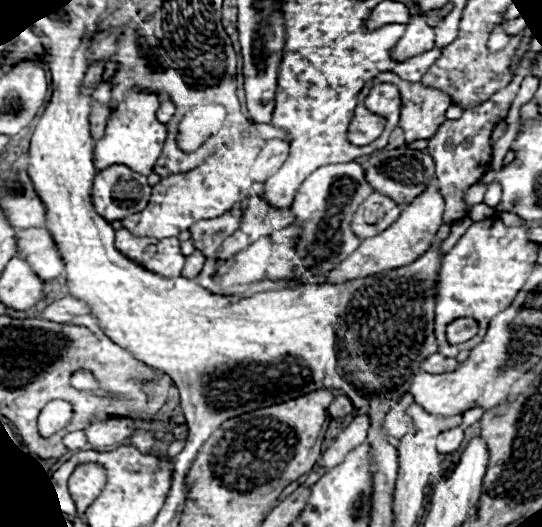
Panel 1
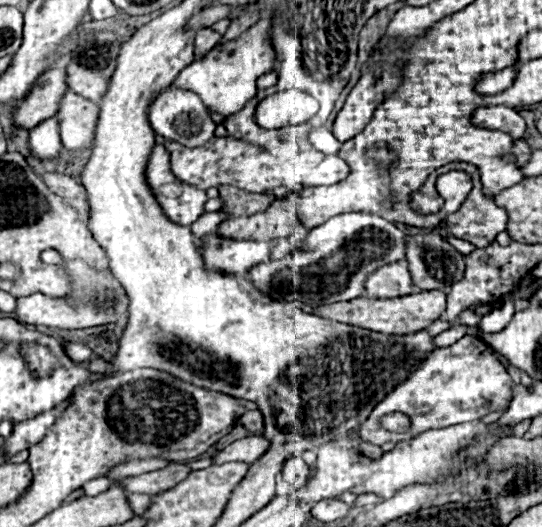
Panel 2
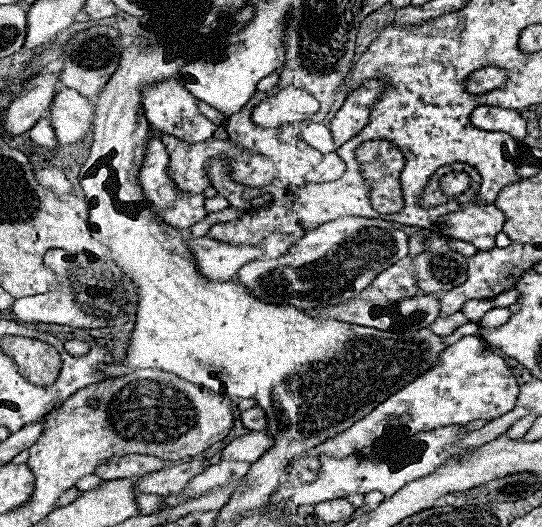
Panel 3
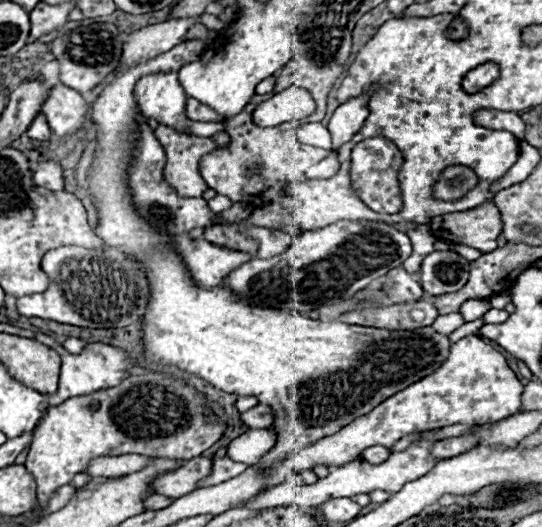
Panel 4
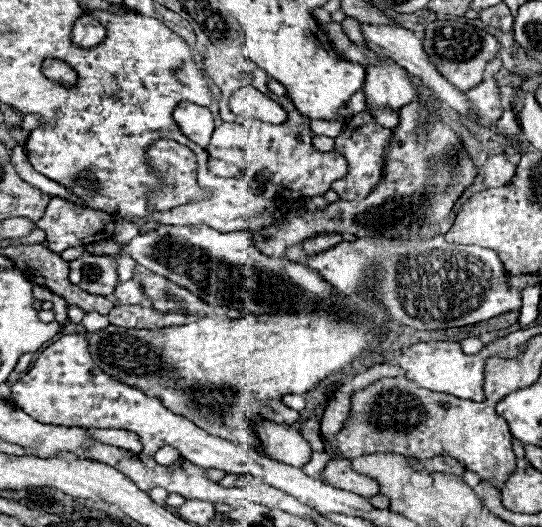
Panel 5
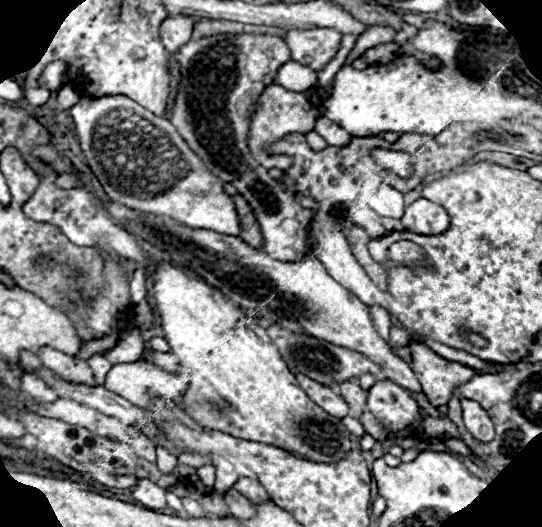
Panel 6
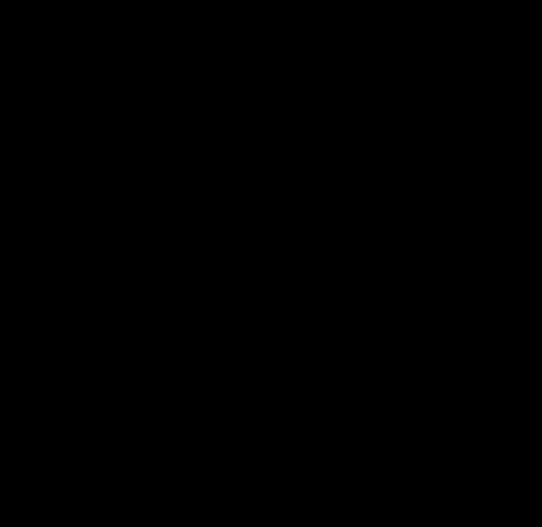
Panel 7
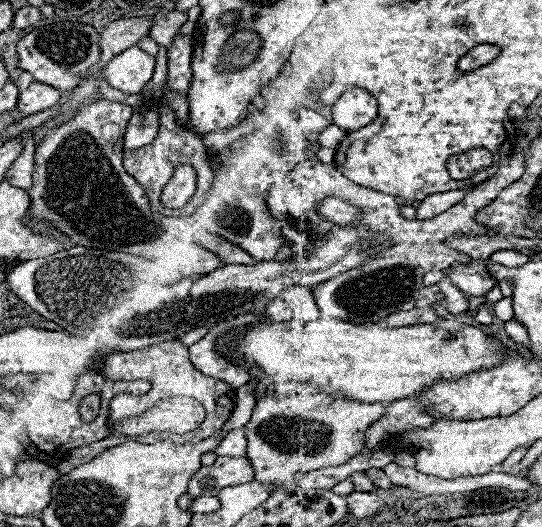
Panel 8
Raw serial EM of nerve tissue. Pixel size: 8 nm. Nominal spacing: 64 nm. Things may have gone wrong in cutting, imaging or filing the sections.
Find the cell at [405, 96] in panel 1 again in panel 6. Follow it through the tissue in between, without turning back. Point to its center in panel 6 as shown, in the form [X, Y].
[439, 380]

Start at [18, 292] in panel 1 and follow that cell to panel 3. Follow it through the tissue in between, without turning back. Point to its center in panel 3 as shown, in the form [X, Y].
[43, 133]

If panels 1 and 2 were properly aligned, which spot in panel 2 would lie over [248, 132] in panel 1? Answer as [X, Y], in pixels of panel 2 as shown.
[324, 141]

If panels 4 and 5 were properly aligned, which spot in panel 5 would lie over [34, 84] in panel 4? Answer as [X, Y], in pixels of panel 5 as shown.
[507, 84]

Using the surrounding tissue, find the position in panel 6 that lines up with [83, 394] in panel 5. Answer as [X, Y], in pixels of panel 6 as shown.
[310, 488]

